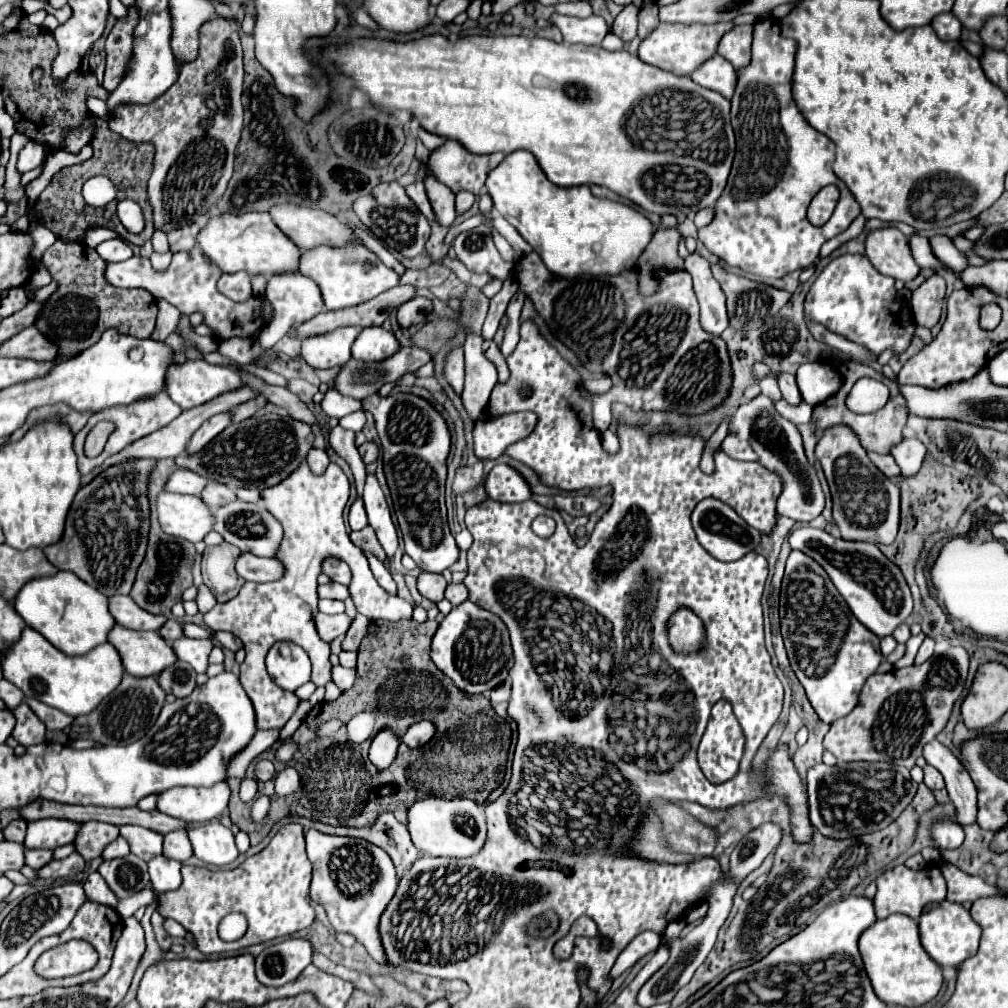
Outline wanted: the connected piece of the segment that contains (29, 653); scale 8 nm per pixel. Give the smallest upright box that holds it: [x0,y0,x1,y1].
[3,628,123,718]

